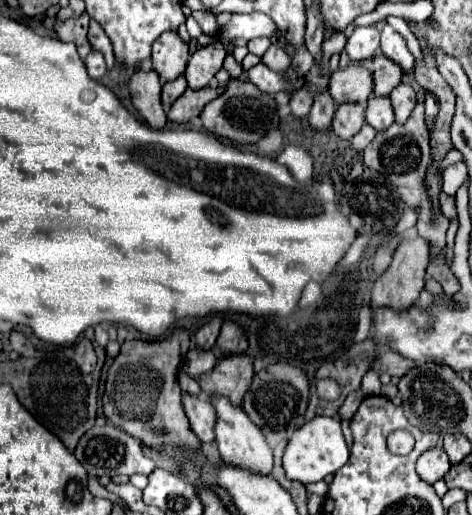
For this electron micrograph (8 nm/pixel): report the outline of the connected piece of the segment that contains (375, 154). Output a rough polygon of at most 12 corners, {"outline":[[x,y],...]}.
{"outline":[[420,101],[404,125],[376,133],[364,165],[384,175],[410,207],[432,255],[448,219],[430,225],[424,175],[430,135]]}

